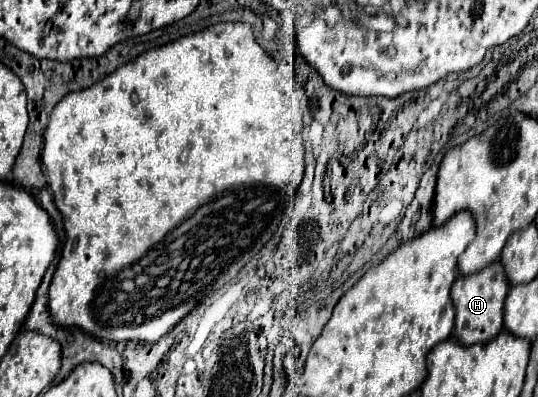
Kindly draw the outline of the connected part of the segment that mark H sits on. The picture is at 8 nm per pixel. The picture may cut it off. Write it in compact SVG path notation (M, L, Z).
M493 262L481 272L459 276L451 288L451 298L455 304L455 338L465 344L489 342L503 330L503 304L509 292L509 280L501 262Z

